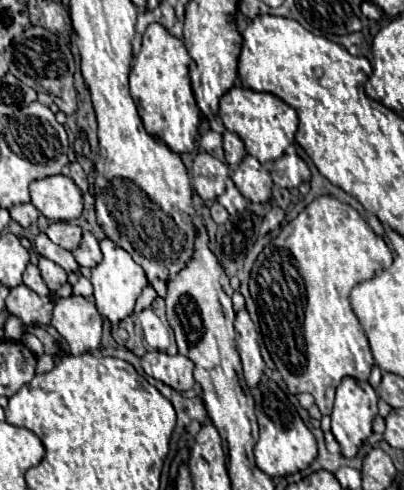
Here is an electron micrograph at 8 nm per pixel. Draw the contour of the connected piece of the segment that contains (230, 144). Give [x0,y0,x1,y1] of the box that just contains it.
[223,131,247,167]

